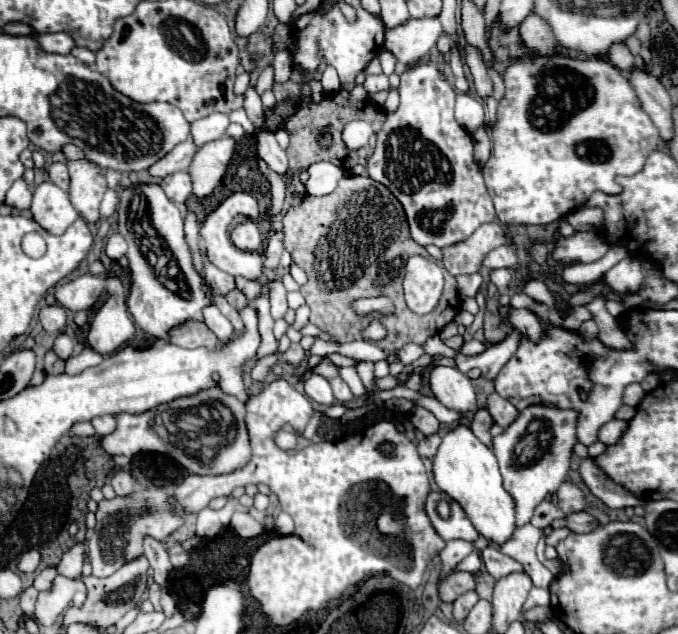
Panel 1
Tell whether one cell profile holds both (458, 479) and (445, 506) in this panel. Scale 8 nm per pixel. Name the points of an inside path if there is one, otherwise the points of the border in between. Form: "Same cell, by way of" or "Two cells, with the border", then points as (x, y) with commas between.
Two cells, with the border (440, 490), (446, 492), (453, 500), (456, 500), (458, 505), (461, 505), (471, 524), (473, 524), (480, 535)

